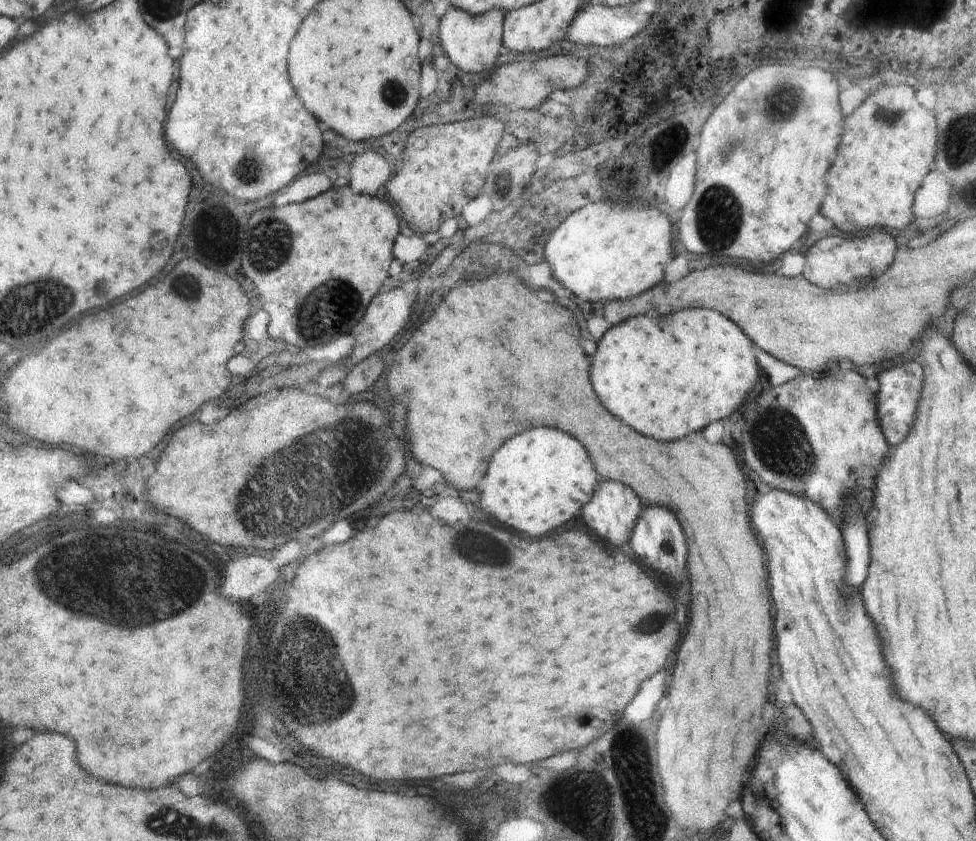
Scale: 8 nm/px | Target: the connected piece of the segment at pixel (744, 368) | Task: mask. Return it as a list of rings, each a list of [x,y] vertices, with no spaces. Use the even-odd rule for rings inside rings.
[[[705,308],[680,309],[664,318],[664,330],[662,318],[654,320],[646,315],[610,328],[592,356],[590,380],[600,402],[614,416],[644,436],[670,442],[694,430],[702,430],[716,420],[730,418],[744,404],[760,372],[750,338],[722,312]]]

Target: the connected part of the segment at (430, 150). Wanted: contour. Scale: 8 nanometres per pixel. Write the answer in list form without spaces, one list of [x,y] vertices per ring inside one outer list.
[[[476,118],[414,130],[402,152],[402,168],[384,186],[398,208],[404,210],[404,217],[414,232],[420,235],[436,232],[446,219],[460,217],[460,210],[476,198],[484,186],[484,176],[496,154],[502,132],[504,128],[496,118]]]

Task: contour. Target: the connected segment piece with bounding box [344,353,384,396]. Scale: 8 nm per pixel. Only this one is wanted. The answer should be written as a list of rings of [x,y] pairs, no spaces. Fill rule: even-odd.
[[[372,353],[345,374],[344,390],[352,396],[366,392],[378,380],[378,376],[384,372],[383,368],[384,362],[378,358],[377,353]]]

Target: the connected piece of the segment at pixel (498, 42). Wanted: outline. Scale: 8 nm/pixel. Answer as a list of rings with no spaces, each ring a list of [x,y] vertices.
[[[451,6],[441,18],[439,26],[443,52],[448,54],[448,60],[464,72],[478,72],[483,76],[490,73],[503,45],[505,13],[502,9],[490,9],[481,15],[471,15]]]

